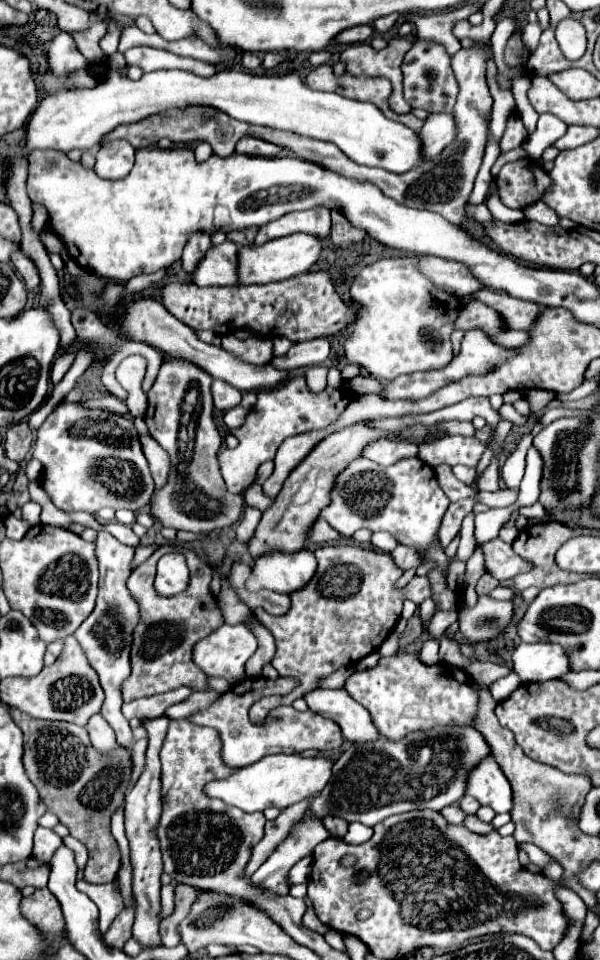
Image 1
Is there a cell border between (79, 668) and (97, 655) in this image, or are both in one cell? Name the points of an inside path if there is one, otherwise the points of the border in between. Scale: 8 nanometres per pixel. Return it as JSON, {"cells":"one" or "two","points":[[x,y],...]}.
{"cells":"two","points":[[74,635],[79,641],[80,647],[83,649],[91,668],[97,673],[103,687],[105,699],[100,713]]}

